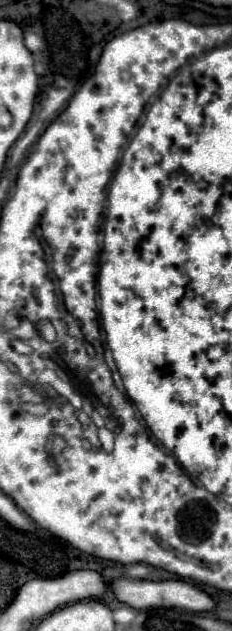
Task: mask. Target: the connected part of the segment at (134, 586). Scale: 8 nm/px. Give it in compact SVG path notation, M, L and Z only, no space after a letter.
M116 578L110 582L110 590L114 592L116 600L142 610L142 608L182 608L192 612L212 610L216 604L214 600L182 580L128 580Z

